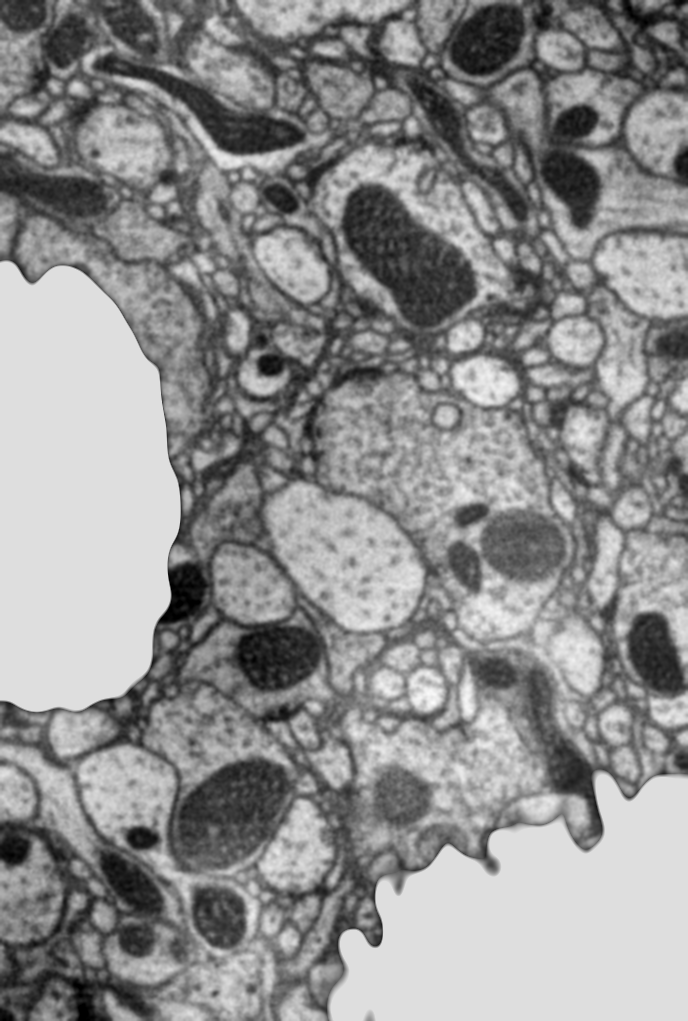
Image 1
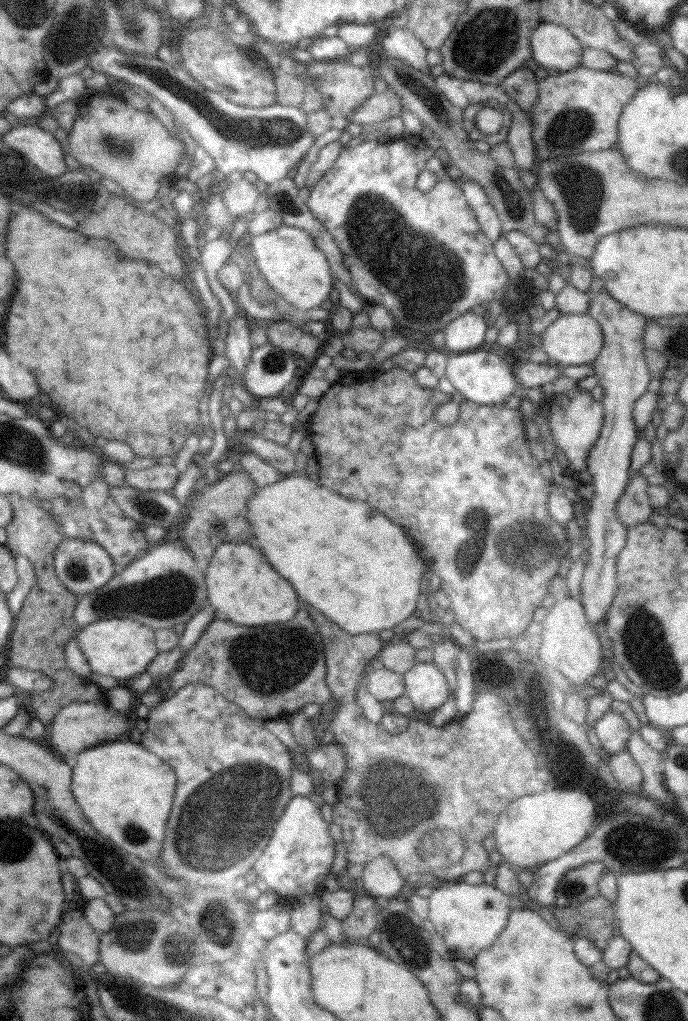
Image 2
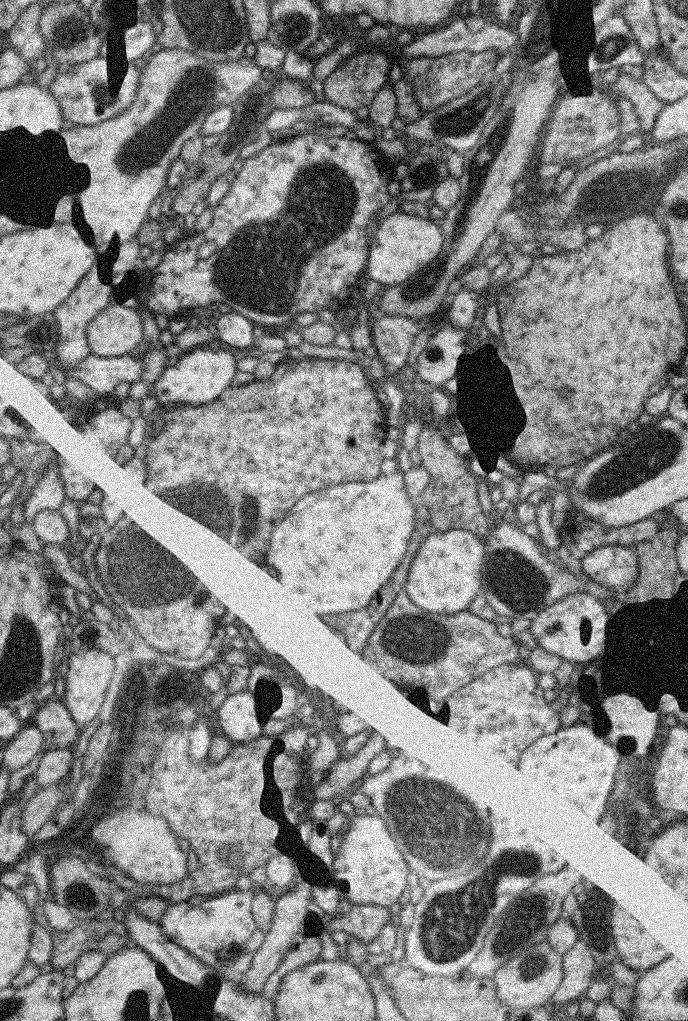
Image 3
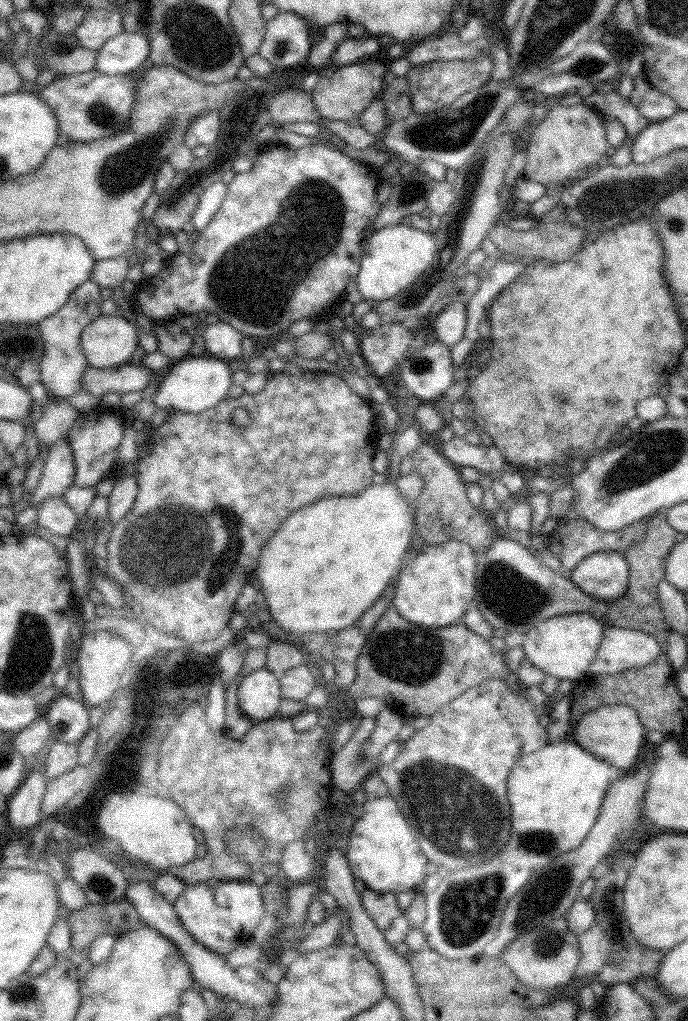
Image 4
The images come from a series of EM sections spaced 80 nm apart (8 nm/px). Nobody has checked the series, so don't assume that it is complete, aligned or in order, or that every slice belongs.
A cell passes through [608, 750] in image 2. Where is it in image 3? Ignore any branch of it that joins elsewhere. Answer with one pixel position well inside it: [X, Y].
[59, 730]

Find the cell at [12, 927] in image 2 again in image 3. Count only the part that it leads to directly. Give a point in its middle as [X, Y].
[680, 874]

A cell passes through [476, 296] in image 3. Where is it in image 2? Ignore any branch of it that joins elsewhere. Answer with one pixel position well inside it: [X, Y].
[239, 349]

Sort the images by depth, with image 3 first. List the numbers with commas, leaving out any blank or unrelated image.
3, 4, 1, 2

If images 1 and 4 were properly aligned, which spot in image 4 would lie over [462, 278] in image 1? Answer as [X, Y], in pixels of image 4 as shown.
[225, 278]

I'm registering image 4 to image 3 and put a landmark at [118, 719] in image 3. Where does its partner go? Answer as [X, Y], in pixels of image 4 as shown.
[128, 707]

